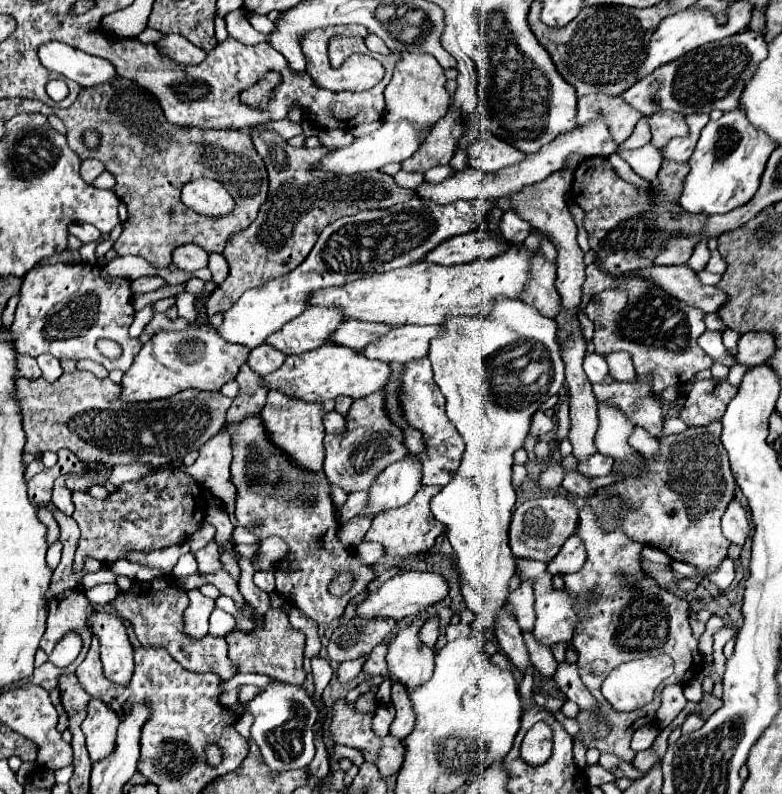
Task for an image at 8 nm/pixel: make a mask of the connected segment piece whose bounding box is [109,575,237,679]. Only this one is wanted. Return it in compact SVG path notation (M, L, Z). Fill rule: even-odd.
M171 575L155 577L151 581L133 581L131 589L119 593L109 605L117 617L127 619L135 627L135 635L145 649L165 649L177 663L181 663L189 671L211 671L221 675L221 679L231 679L237 673L235 665L227 657L225 637L215 637L209 633L201 639L193 639L191 635L183 633L183 615L189 607L189 597L187 591L183 591Z

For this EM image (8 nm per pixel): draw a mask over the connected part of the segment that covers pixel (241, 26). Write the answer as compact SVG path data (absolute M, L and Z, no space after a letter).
M241 9L229 13L229 15L225 17L225 21L227 21L227 31L229 31L229 35L231 35L233 39L245 43L245 45L255 45L255 43L267 41L263 33L255 31L255 29L247 23L247 19L241 17Z

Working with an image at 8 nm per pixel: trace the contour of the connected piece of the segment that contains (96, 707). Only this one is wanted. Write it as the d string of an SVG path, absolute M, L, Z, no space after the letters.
M91 697L87 705L87 719L81 729L87 737L87 751L91 761L99 761L113 751L119 715L111 711L99 697Z

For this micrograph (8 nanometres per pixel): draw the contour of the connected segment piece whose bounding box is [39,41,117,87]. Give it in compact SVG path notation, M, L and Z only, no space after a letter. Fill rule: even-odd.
M59 41L39 47L39 59L47 69L73 79L83 87L109 83L117 77L115 67L108 60L73 49Z

